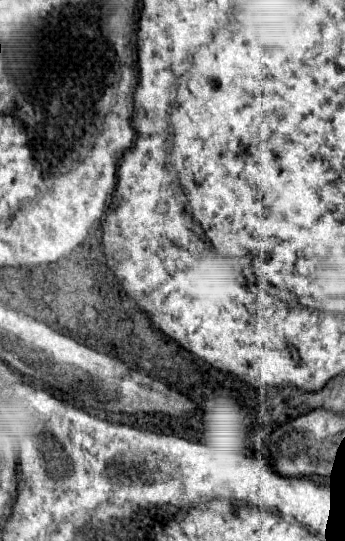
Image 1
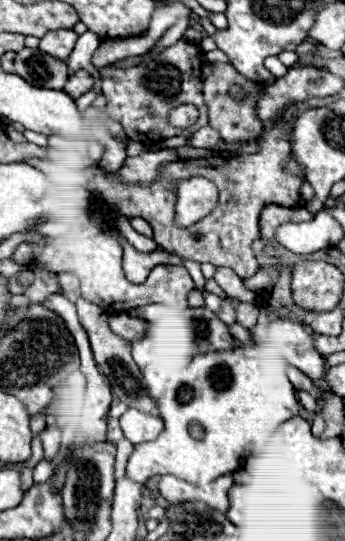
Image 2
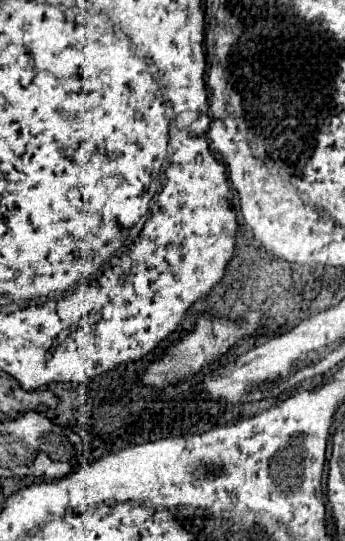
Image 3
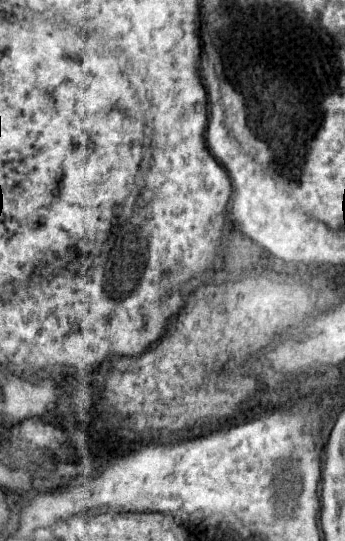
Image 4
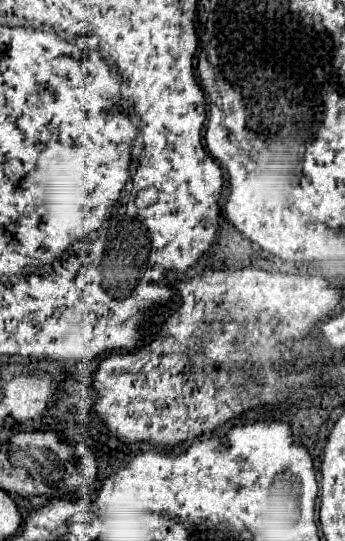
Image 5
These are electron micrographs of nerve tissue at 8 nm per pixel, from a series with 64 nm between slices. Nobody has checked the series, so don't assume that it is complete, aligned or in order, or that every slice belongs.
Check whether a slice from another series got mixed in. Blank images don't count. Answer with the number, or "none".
2

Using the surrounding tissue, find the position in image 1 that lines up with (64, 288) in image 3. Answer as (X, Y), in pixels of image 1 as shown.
(280, 288)

